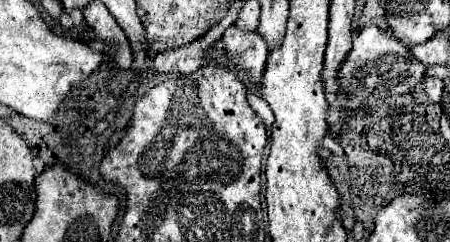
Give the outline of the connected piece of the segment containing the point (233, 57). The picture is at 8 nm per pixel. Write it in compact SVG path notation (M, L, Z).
M231 25L229 29L225 29L221 41L227 59L233 65L241 67L247 73L249 81L255 85L257 93L263 95L263 69L269 51L259 33L249 33L239 29L237 25Z

